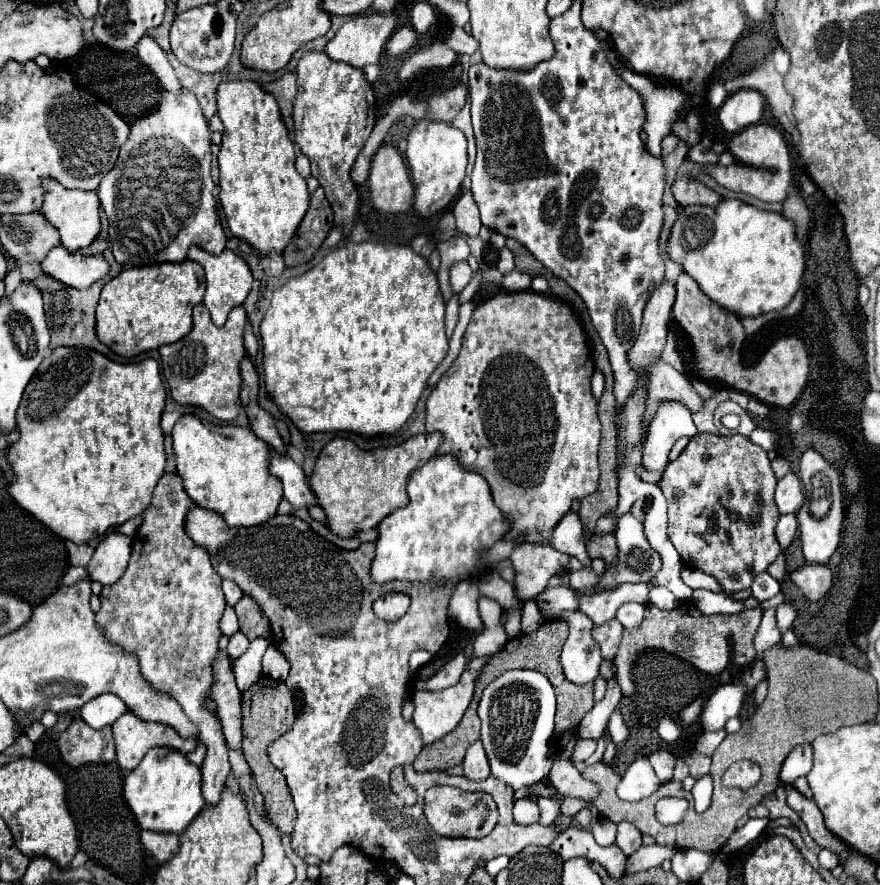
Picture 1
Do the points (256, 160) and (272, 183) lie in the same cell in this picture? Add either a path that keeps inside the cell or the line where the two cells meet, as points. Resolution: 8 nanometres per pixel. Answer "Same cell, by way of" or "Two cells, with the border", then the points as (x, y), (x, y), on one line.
Same cell, by way of (275, 175)

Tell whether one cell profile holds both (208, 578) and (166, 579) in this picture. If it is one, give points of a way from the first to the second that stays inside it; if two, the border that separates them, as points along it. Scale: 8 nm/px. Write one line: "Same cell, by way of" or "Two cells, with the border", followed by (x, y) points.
Same cell, by way of (194, 588), (185, 578)

